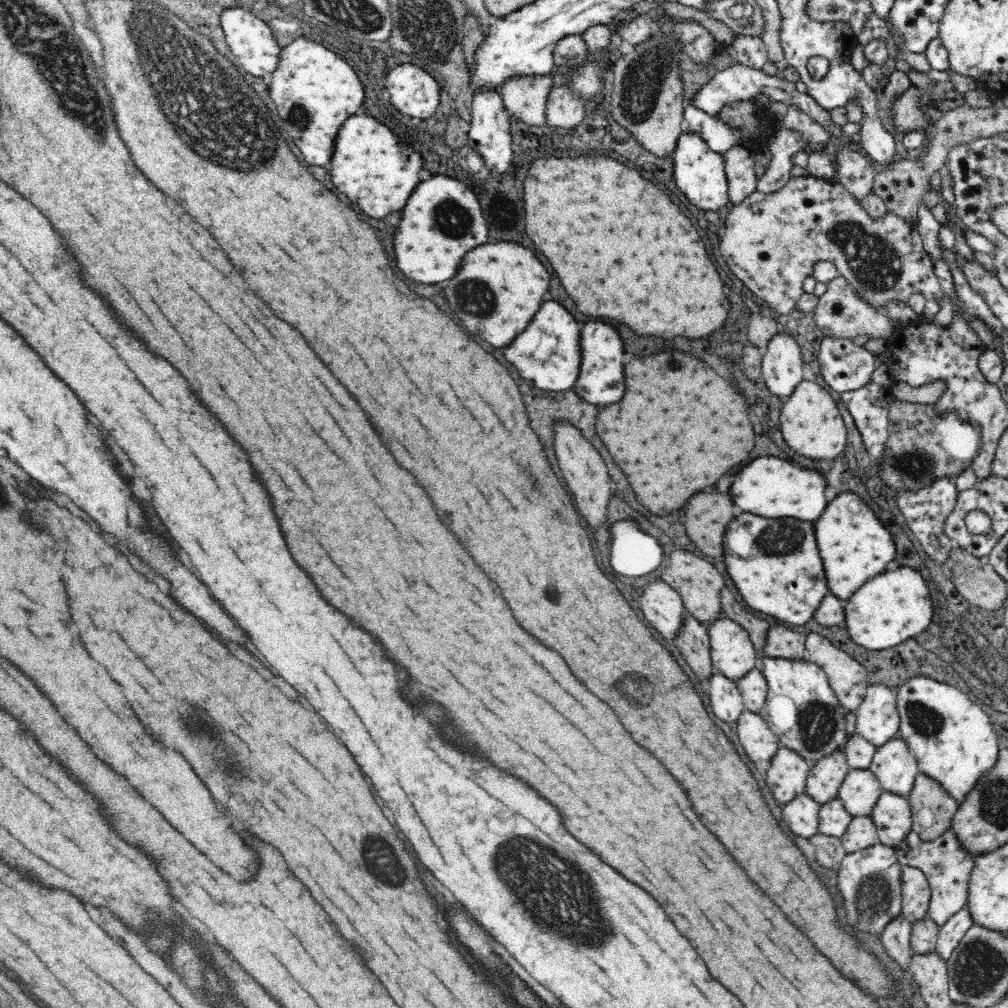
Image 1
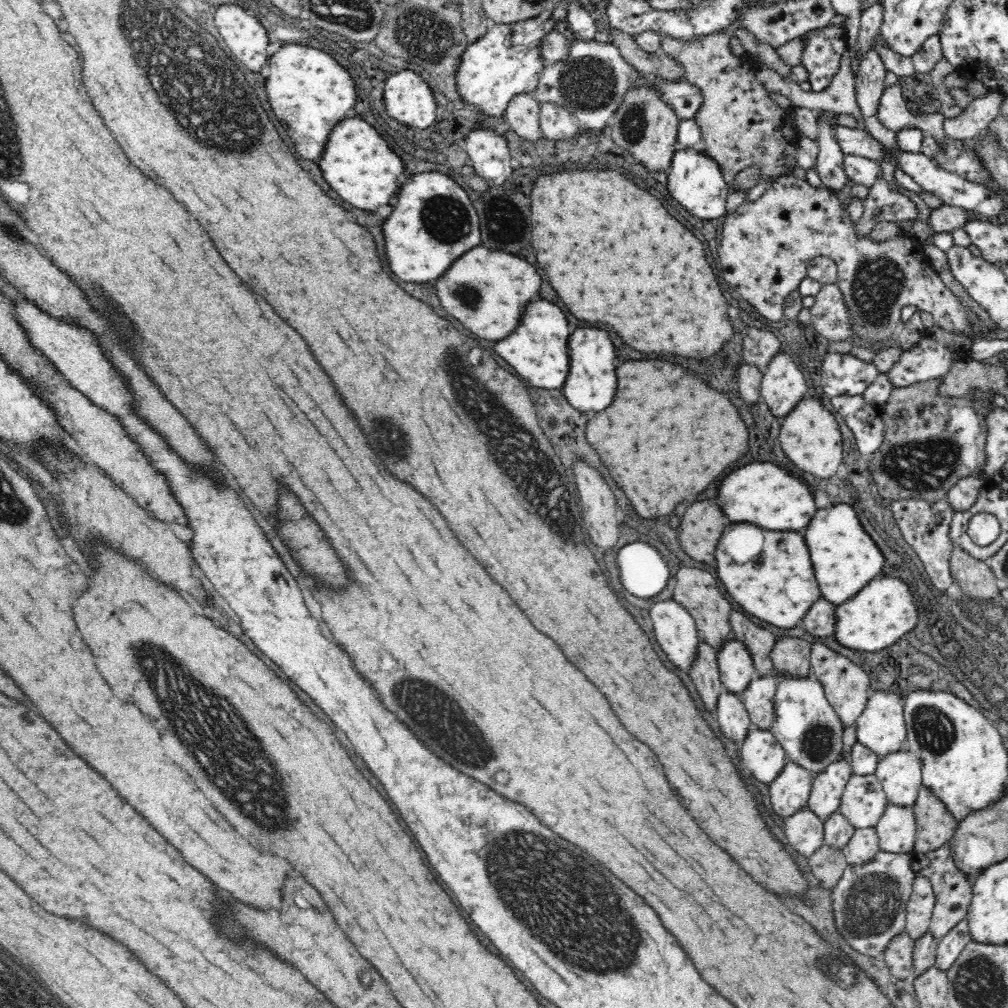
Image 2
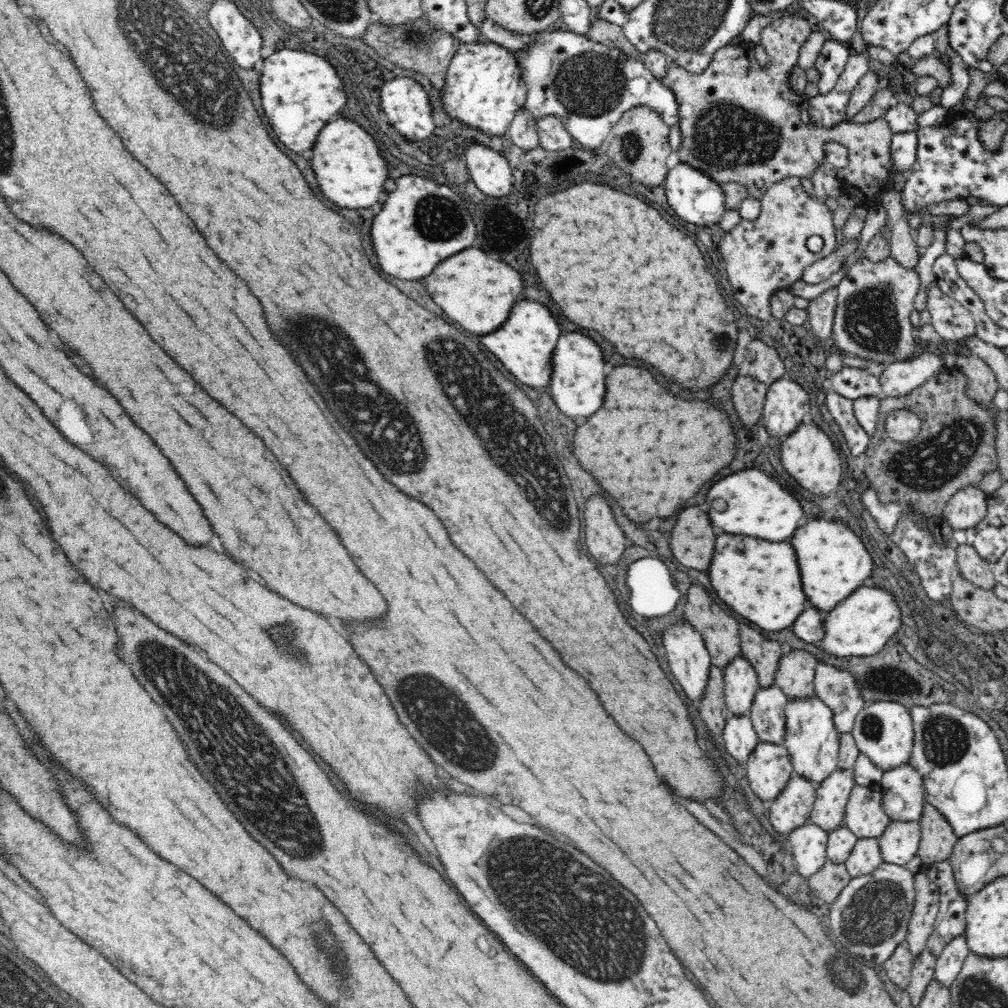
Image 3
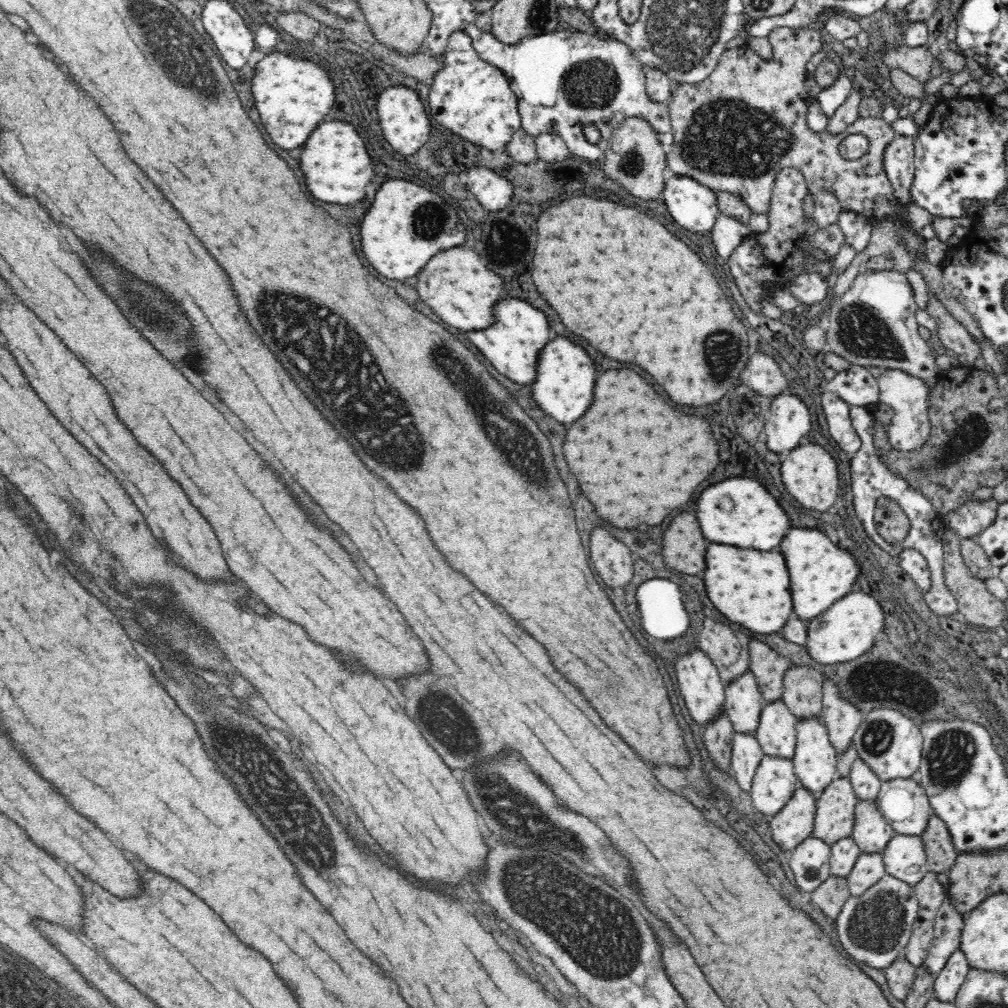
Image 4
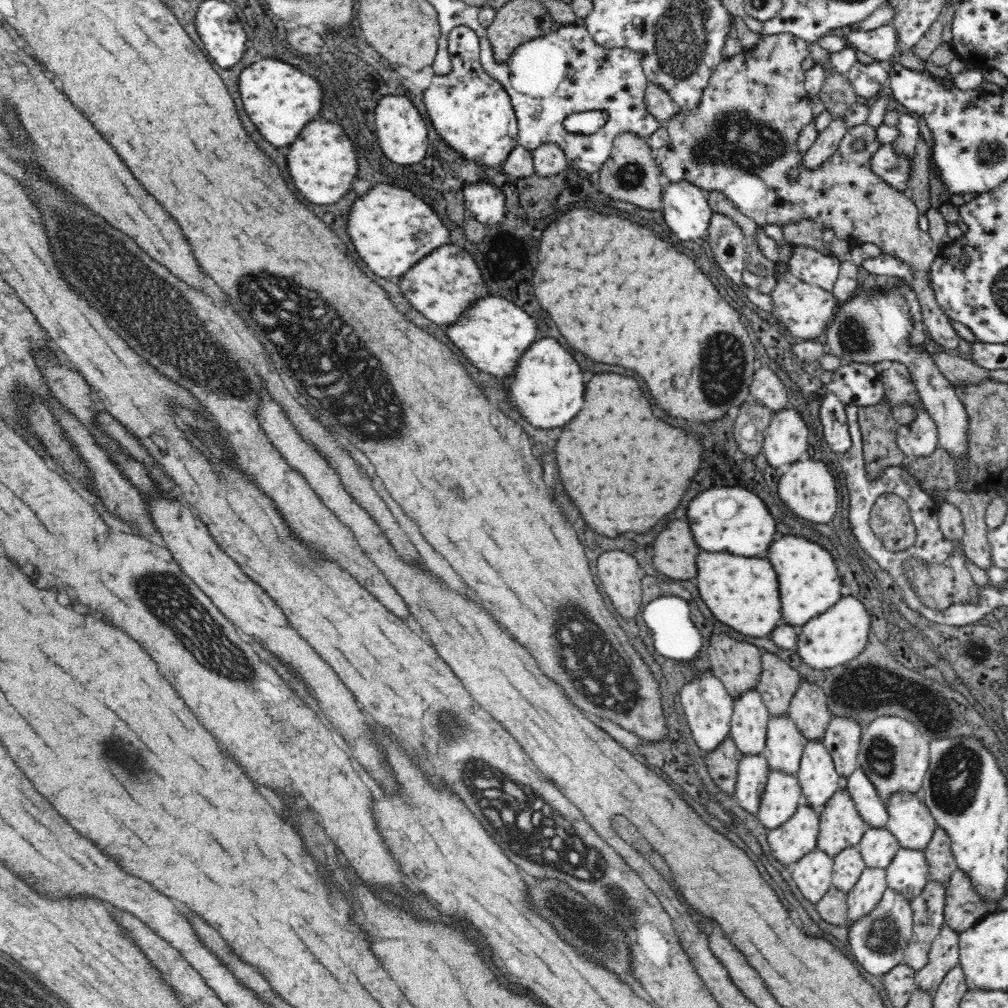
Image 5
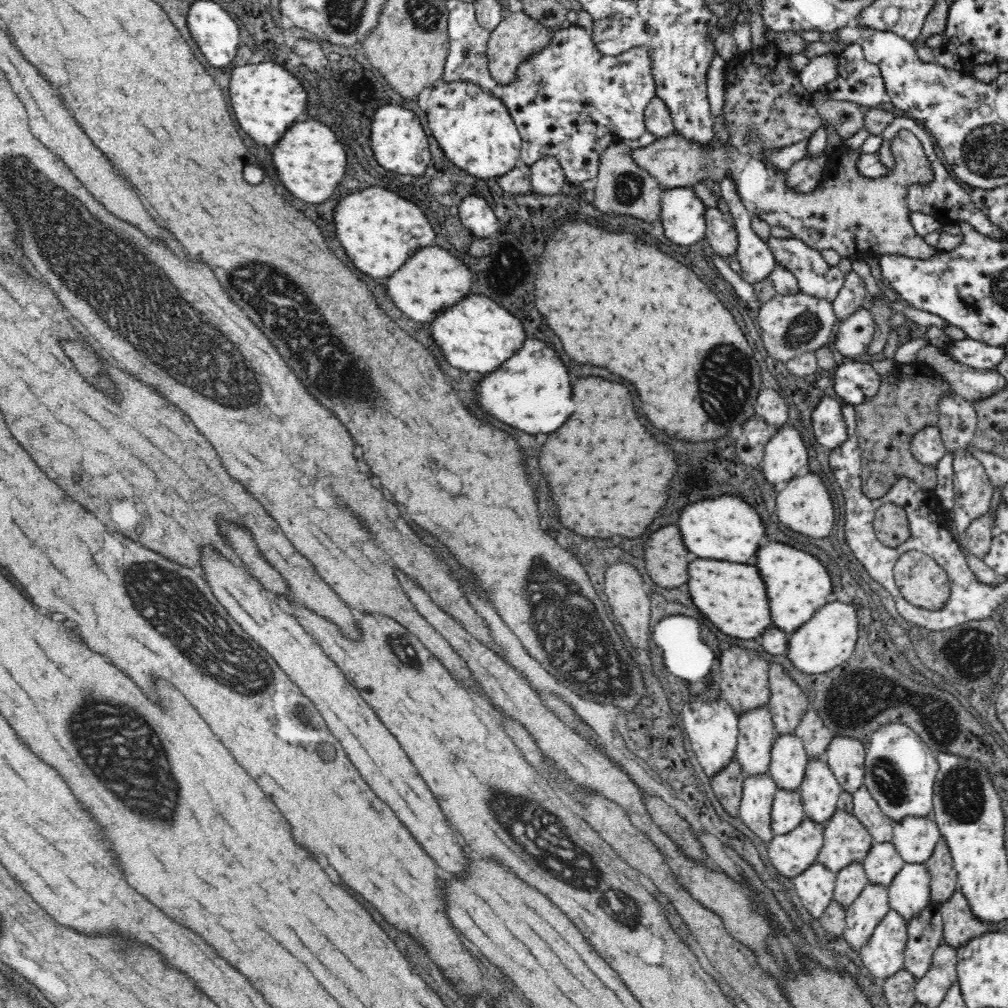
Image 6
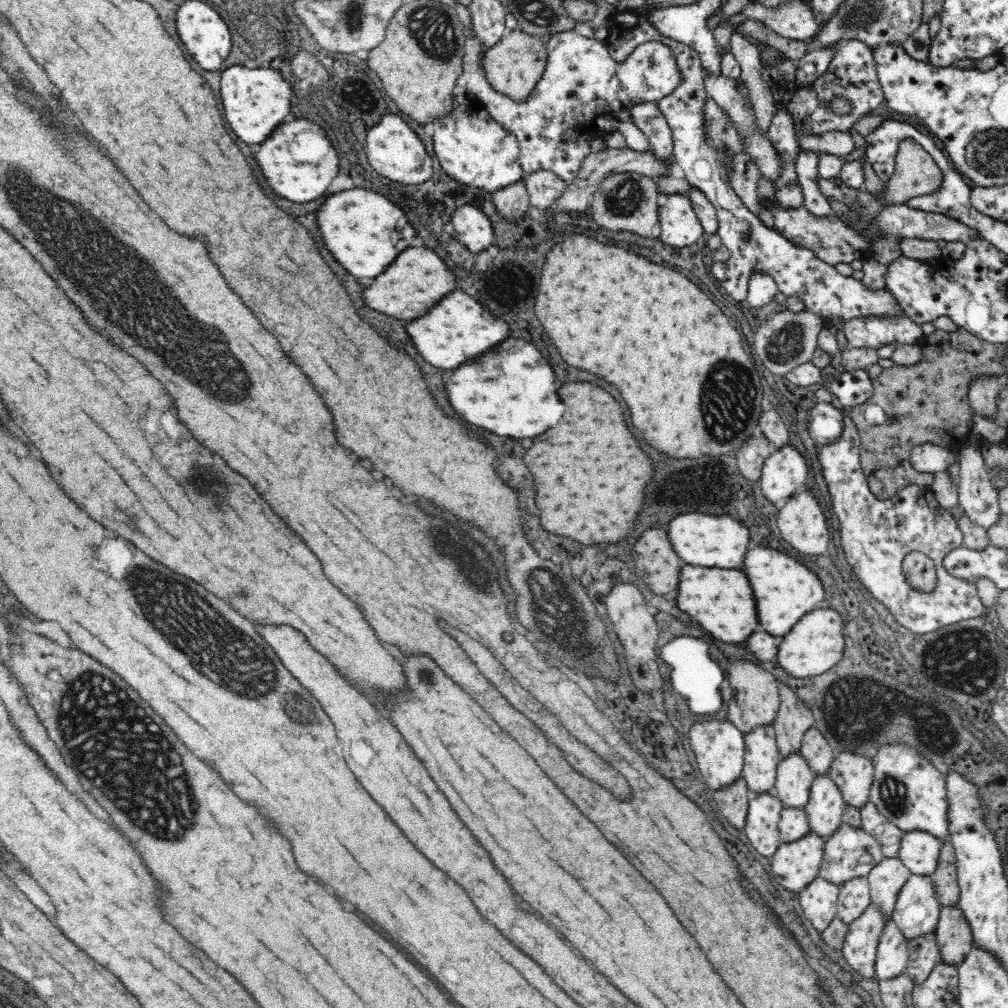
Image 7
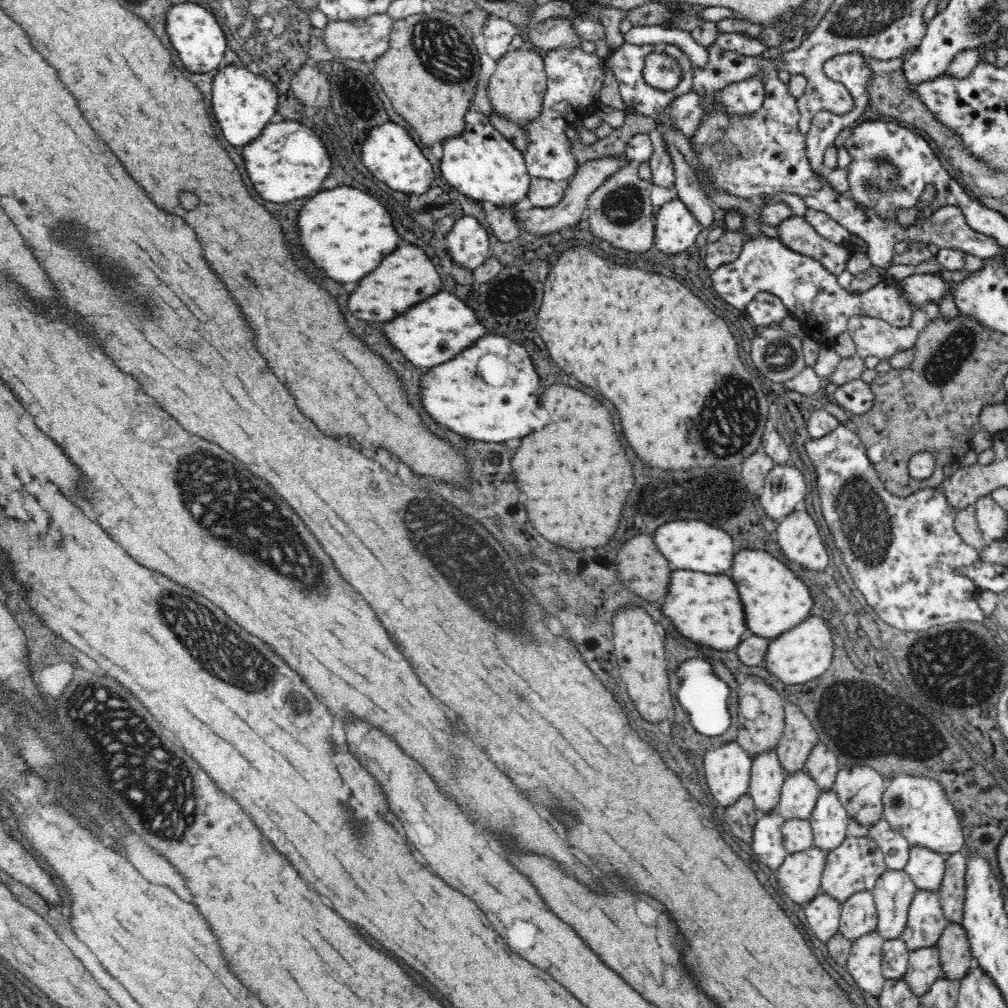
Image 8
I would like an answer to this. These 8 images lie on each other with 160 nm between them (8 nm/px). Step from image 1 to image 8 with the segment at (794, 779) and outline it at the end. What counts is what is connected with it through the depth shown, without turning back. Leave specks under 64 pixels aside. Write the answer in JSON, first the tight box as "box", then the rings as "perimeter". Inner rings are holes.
{"box":[774,847,827,905],"perimeter":[[[812,847],[810,850],[788,855],[784,864],[774,874],[778,877],[778,885],[782,892],[792,902],[803,905],[809,903],[821,891],[821,879],[826,865],[827,853],[819,848]]]}

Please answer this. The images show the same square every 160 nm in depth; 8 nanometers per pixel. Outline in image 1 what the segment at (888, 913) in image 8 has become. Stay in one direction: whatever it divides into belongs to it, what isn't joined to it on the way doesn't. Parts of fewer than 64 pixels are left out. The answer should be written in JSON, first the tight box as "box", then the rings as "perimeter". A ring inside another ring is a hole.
{"box":[838,769,883,818],"perimeter":[[[850,769],[842,782],[838,797],[852,818],[870,817],[883,792],[881,782],[870,769]]]}

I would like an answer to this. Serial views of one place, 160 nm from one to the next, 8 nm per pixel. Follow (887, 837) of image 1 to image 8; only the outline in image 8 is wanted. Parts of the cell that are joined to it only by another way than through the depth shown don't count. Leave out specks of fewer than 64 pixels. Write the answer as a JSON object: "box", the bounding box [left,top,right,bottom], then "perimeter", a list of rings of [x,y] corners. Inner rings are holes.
{"box":[901,890,948,951],"perimeter":[[[917,890],[908,909],[908,925],[901,938],[911,951],[936,947],[948,924],[940,906],[939,893]]]}

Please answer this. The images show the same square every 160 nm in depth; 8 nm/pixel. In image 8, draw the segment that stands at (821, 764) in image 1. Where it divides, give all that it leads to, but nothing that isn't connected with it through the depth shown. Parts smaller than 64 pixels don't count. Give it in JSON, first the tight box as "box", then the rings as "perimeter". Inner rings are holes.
{"box":[821,837,888,904],"perimeter":[[[846,837],[844,842],[827,853],[826,865],[821,879],[821,892],[832,895],[832,898],[843,904],[853,894],[868,891],[873,892],[876,882],[888,870],[884,854],[876,841],[867,837]]]}

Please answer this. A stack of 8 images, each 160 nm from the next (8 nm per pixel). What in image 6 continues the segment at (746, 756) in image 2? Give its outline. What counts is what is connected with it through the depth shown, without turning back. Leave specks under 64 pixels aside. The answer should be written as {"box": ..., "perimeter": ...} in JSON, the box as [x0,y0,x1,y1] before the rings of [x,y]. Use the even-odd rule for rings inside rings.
{"box":[771,789,806,835],"perimeter":[[[778,789],[774,795],[771,827],[774,835],[786,835],[806,820],[801,793]]]}

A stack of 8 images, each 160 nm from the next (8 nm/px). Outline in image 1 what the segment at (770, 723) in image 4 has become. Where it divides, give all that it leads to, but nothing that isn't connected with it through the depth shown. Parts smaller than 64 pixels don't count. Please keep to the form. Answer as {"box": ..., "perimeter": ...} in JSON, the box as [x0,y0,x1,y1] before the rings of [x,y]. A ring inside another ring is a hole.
{"box":[737,667,769,714],"perimeter":[[[760,667],[750,670],[748,674],[738,679],[737,687],[743,698],[743,708],[754,714],[761,714],[769,686]]]}

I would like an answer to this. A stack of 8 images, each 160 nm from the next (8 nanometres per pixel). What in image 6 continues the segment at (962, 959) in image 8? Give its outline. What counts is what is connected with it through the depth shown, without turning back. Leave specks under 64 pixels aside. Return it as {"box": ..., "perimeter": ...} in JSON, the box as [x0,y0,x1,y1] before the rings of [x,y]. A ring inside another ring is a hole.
{"box":[940,890,1004,950],"perimeter":[[[957,890],[946,902],[941,903],[940,915],[944,923],[943,943],[956,950],[974,937],[1004,930],[1004,926],[984,925],[984,922],[976,919],[960,890]]]}

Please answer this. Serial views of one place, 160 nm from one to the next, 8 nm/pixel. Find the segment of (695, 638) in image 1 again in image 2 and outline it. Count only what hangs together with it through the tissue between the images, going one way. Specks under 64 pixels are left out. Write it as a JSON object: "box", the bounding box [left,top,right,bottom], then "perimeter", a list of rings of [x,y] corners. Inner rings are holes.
{"box":[689,642,725,710],"perimeter":[[[701,642],[698,647],[697,659],[691,666],[689,676],[706,706],[706,710],[717,710],[718,699],[725,692],[719,666],[717,651],[710,645]]]}

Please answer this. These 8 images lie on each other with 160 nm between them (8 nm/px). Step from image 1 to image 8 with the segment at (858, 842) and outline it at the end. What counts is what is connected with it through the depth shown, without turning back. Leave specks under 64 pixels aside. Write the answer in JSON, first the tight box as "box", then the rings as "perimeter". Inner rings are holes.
{"box":[847,931,887,999],"perimeter":[[[877,931],[860,937],[853,942],[847,960],[847,970],[861,992],[877,999],[887,979],[881,969],[884,941]]]}

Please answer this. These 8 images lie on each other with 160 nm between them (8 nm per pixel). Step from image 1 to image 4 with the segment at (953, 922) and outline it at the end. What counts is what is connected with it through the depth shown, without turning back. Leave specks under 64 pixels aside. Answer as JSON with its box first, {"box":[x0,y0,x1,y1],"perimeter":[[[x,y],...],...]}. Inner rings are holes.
{"box":[933,949,970,1002],"perimeter":[[[958,949],[935,978],[933,997],[942,1002],[954,1002],[970,969],[966,955]]]}

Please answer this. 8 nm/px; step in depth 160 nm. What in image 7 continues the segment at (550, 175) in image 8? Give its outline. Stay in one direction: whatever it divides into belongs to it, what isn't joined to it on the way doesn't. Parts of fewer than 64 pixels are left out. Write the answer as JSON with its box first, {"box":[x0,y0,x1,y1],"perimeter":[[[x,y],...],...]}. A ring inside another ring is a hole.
{"box":[457,30,683,182],"perimeter":[[[575,30],[564,31],[554,33],[546,39],[548,43],[547,65],[543,77],[536,83],[531,97],[525,101],[516,102],[498,94],[486,81],[485,69],[476,65],[478,56],[482,55],[486,48],[477,35],[473,37],[467,35],[468,40],[465,46],[467,49],[463,58],[464,70],[457,84],[474,94],[485,105],[490,116],[500,123],[500,126],[516,135],[516,140],[519,142],[520,166],[526,176],[539,170],[546,170],[552,171],[565,182],[574,180],[584,158],[591,153],[589,141],[592,138],[603,138],[615,130],[621,131],[625,136],[626,147],[638,152],[650,151],[648,137],[632,123],[630,110],[640,103],[652,103],[668,96],[683,81],[675,54],[664,43],[648,42],[637,46],[623,63],[618,64],[600,41],[588,40]]]}

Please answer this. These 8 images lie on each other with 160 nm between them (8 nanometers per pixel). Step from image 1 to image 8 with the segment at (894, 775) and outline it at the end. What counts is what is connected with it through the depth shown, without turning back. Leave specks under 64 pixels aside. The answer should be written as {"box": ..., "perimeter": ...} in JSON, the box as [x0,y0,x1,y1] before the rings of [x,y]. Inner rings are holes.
{"box":[904,846,946,893],"perimeter":[[[911,846],[910,858],[904,870],[918,891],[938,893],[944,878],[946,858],[924,847]]]}

